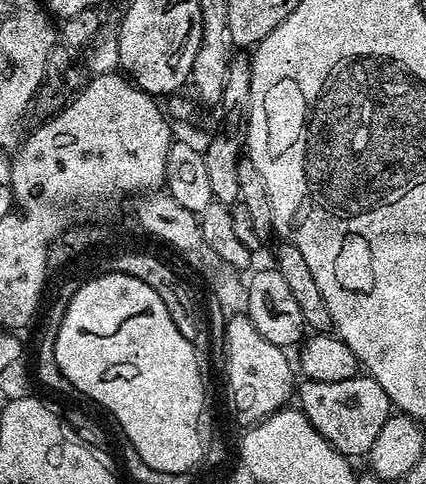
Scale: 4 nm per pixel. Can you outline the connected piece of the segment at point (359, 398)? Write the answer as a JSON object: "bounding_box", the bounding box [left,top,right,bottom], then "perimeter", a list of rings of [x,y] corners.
{"bounding_box":[297,375,392,459],"perimeter":[[[369,375],[337,379],[337,383],[300,380],[297,385],[297,407],[307,416],[311,428],[316,429],[338,453],[348,459],[362,458],[371,450],[381,427],[392,416],[391,400]]]}

